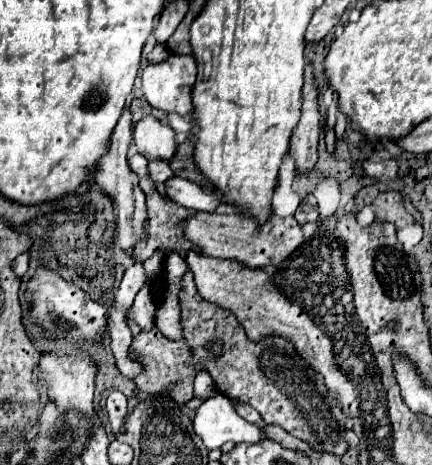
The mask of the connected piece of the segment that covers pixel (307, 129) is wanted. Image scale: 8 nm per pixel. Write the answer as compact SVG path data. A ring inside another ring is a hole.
M312 65L304 75L304 103L302 117L290 139L290 155L294 159L296 173L310 173L318 161L318 137L320 137L320 113L316 107L316 87L312 83Z

